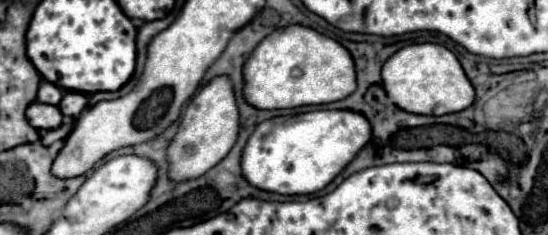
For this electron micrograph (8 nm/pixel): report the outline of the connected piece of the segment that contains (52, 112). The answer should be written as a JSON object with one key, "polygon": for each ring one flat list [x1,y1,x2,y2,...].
{"polygon":[[33,102,27,108,27,120,37,130,53,130,53,128,61,126,63,114,57,106,47,106,47,104,41,104,41,102]]}

